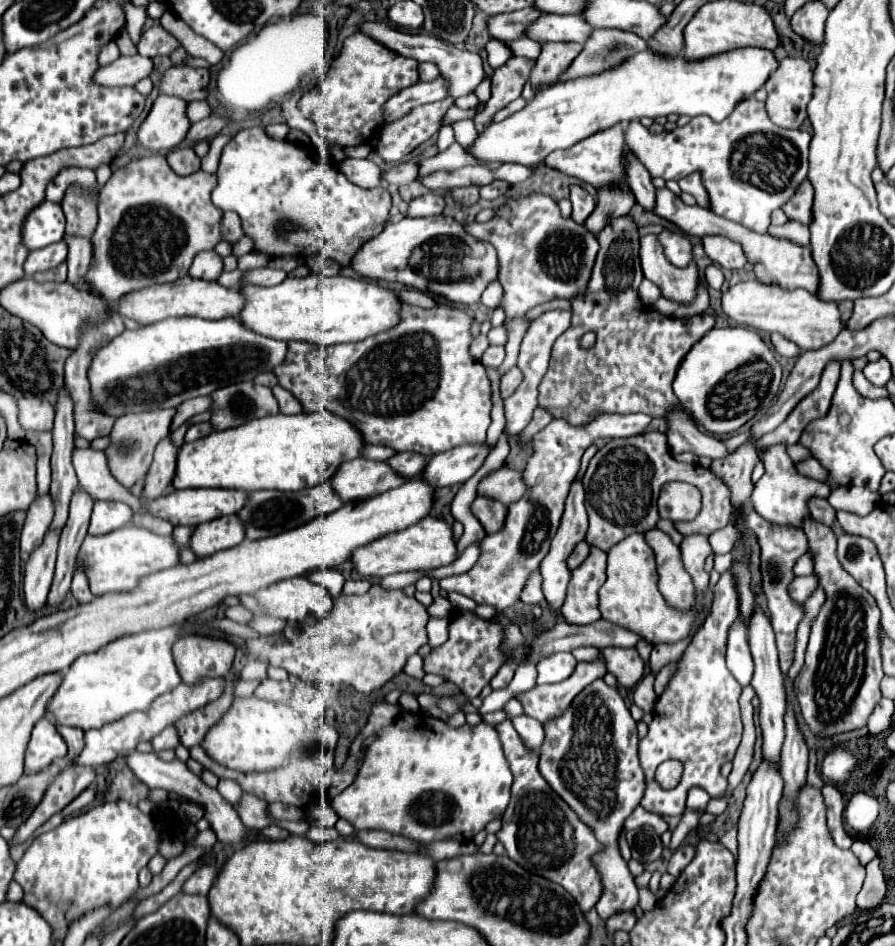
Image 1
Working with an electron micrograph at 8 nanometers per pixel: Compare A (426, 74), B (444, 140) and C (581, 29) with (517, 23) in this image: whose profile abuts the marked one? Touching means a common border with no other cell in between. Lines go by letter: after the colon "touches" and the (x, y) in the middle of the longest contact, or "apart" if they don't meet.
A: apart
B: apart
C: touches (531, 22)

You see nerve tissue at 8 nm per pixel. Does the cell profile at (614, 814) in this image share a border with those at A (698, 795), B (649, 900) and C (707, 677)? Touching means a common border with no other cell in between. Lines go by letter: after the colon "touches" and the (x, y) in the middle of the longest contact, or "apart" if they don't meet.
A: apart
B: touches (638, 896)
C: touches (643, 772)

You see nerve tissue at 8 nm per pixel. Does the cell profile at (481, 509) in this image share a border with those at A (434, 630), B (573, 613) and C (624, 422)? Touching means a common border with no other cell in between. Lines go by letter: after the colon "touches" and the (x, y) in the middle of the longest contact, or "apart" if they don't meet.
A: apart
B: apart
C: touches (504, 523)

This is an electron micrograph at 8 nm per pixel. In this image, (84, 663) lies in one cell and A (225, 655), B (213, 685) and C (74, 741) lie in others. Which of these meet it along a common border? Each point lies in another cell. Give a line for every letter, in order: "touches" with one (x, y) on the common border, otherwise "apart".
A: touches (174, 659)
B: touches (134, 711)
C: touches (70, 725)

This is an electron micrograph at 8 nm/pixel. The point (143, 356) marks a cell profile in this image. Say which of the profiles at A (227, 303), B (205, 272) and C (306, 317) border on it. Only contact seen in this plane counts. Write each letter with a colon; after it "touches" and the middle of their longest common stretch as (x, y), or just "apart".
A: touches (189, 315)
B: apart
C: touches (254, 330)

